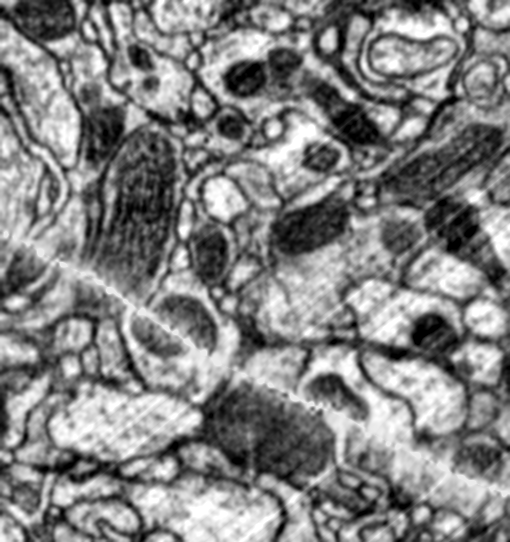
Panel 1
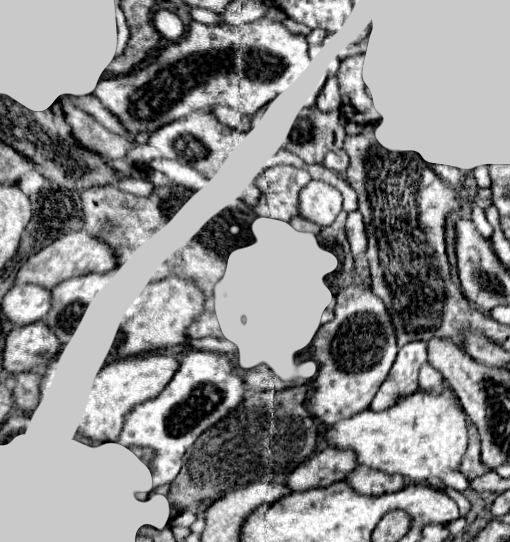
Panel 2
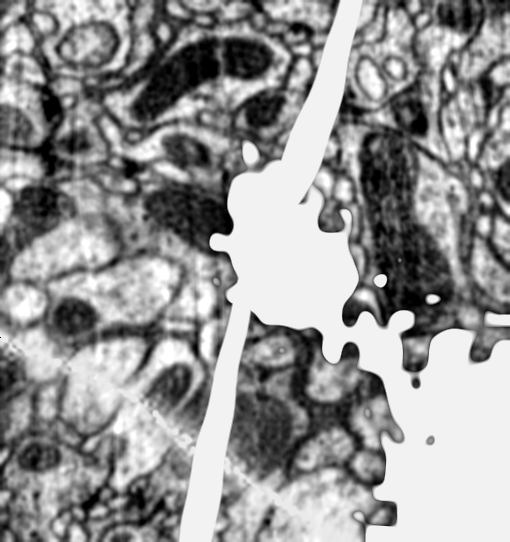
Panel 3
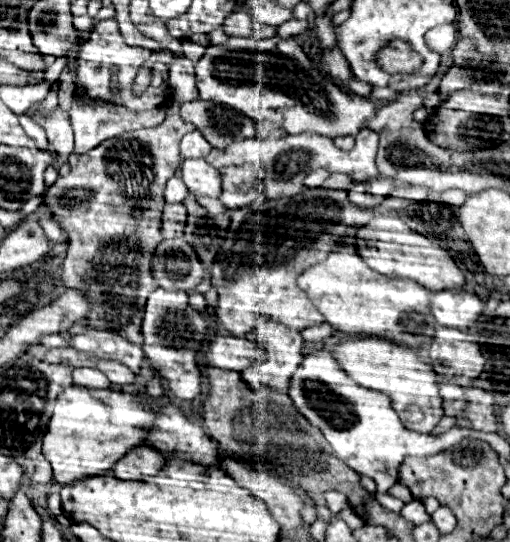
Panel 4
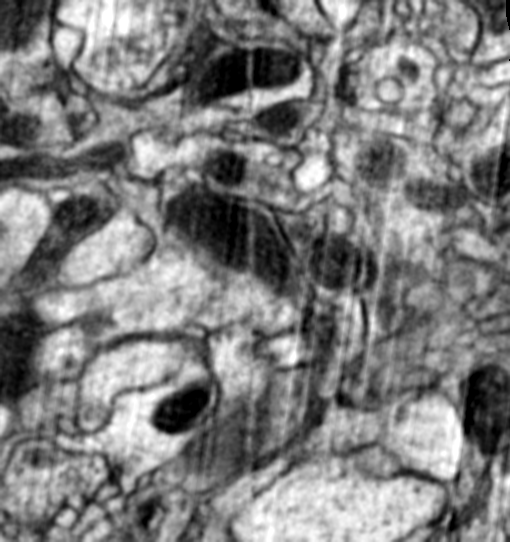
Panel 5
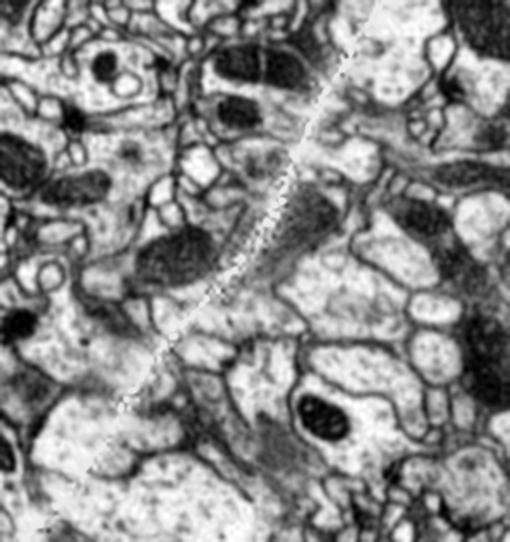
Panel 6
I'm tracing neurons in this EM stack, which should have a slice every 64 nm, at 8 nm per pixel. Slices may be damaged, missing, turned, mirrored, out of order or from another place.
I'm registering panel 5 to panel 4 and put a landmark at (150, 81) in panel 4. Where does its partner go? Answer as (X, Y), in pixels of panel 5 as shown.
(359, 81)

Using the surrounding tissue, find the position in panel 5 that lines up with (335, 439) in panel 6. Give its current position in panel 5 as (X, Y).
(171, 433)

